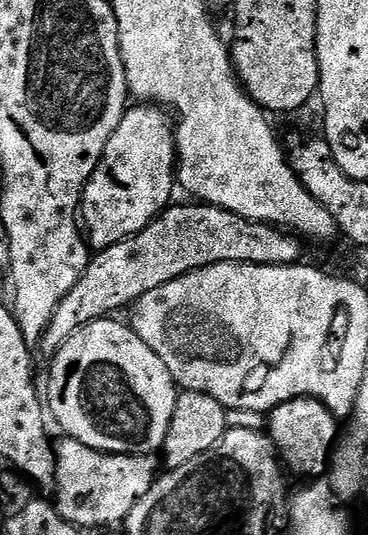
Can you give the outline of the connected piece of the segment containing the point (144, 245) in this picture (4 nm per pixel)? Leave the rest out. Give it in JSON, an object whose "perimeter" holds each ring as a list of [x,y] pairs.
{"perimeter":[[[188,202],[192,204],[176,204],[164,209],[156,219],[152,220],[147,226],[143,228],[138,234],[134,234],[130,238],[126,238],[122,242],[118,242],[109,248],[101,248],[89,259],[86,270],[82,274],[82,278],[78,278],[78,282],[74,286],[74,290],[70,290],[70,294],[66,294],[66,298],[62,298],[62,302],[58,306],[58,310],[54,314],[54,318],[50,322],[50,326],[44,331],[44,338],[38,345],[38,351],[41,352],[45,358],[51,358],[58,354],[58,350],[63,346],[69,338],[74,334],[78,334],[78,330],[82,330],[90,322],[95,320],[102,320],[116,314],[119,308],[127,309],[129,306],[135,305],[136,301],[142,298],[142,294],[150,294],[150,290],[158,290],[158,286],[166,286],[166,282],[174,282],[174,278],[184,276],[188,272],[193,272],[199,268],[206,266],[214,266],[215,264],[257,264],[258,266],[282,266],[283,264],[299,264],[302,256],[300,256],[300,244],[302,244],[301,237],[293,234],[291,231],[276,228],[272,224],[263,224],[258,220],[247,220],[238,214],[234,214],[225,208],[219,208],[213,204],[205,204],[203,202]]]}

